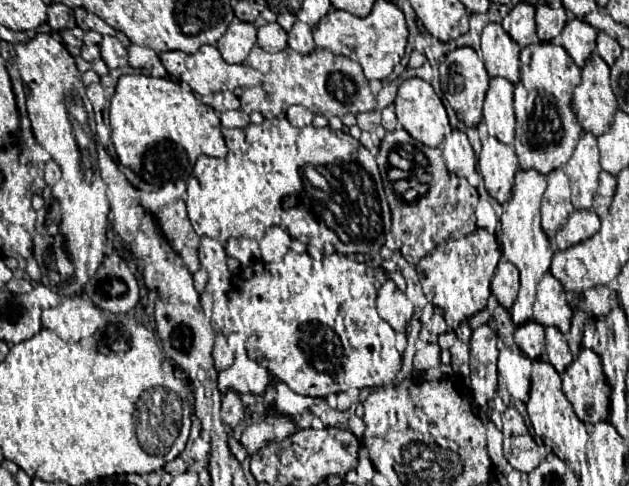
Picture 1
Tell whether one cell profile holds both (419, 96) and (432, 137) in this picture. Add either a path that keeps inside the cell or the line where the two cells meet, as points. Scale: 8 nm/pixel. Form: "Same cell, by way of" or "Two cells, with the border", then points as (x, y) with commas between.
Same cell, by way of (424, 117)

